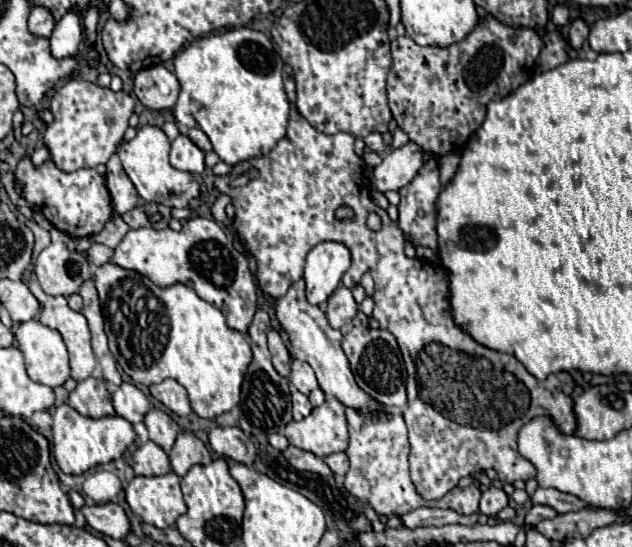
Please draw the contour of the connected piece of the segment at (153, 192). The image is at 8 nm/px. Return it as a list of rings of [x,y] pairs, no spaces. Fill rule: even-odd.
[[[150,124],[138,126],[136,136],[132,140],[120,144],[120,148],[118,148],[118,156],[122,160],[124,172],[134,182],[134,186],[138,188],[138,194],[146,202],[166,200],[170,204],[174,200],[186,200],[186,204],[188,204],[192,198],[200,196],[200,184],[194,178],[194,174],[172,168],[168,162],[168,154],[170,154],[170,140],[162,132],[162,128],[150,126]]]

